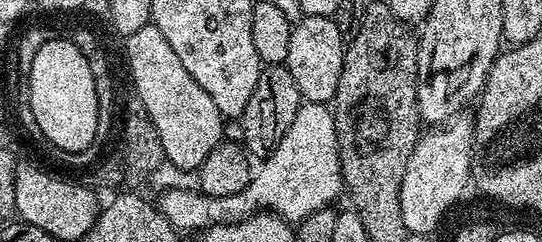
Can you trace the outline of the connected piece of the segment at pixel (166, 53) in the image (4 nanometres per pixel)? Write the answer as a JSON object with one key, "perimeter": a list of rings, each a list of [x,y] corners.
{"perimeter":[[[150,25],[138,29],[124,36],[123,43],[125,59],[129,62],[129,75],[137,90],[136,102],[154,123],[162,141],[164,162],[179,165],[179,169],[197,171],[203,161],[207,161],[207,153],[223,142],[227,122],[225,116],[219,113],[207,89],[203,89],[203,85],[199,85],[199,81],[187,73],[183,61],[179,61],[175,49],[171,49],[167,37],[163,37],[157,27]]]}

